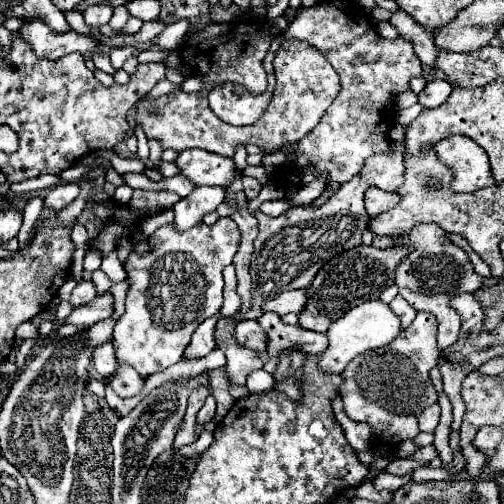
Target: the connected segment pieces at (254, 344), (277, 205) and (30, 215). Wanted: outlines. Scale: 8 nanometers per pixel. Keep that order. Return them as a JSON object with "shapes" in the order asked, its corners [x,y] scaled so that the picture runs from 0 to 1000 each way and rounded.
{"shapes":[[[[506,635],[474,639],[466,667],[470,667],[470,679],[478,687],[486,687],[486,690],[498,690],[498,694],[510,694],[510,698],[526,698],[530,694],[534,667],[518,651],[518,643],[506,639]]],[[[569,397],[522,401],[522,405],[518,405],[518,417],[522,417],[526,425],[534,425],[534,429],[554,429],[554,425],[562,425],[565,417],[573,417],[573,405],[569,405]]],[[[65,389],[54,397],[50,413],[46,413],[46,448],[42,448],[42,460],[38,460],[38,484],[46,488],[50,476],[58,476],[58,460],[62,460],[62,448],[73,440],[77,425],[81,425],[81,413],[85,413],[85,393],[77,389]]]]}

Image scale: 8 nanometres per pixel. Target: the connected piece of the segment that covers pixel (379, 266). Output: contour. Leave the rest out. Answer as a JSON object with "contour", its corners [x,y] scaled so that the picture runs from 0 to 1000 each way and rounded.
{"contour":[[[708,488],[688,500],[677,500],[653,524],[645,524],[621,563],[609,571],[613,575],[613,599],[605,607],[605,619],[593,623],[597,647],[621,659],[649,659],[653,643],[669,631],[677,631],[692,611],[704,611],[708,603],[720,603],[728,595],[748,595],[752,583],[784,563],[784,532],[792,520],[815,500],[808,488],[792,492],[772,492],[772,496],[752,496],[744,488]]]}

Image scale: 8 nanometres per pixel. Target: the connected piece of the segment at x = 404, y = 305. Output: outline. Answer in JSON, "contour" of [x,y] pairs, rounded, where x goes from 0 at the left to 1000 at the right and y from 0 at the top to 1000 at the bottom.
{"contour":[[[788,587],[776,603],[772,603],[772,611],[796,631],[796,651],[804,655],[804,651],[812,651],[812,643],[819,639],[819,631],[823,631],[823,615],[812,607],[812,599],[804,599],[796,587]]]}

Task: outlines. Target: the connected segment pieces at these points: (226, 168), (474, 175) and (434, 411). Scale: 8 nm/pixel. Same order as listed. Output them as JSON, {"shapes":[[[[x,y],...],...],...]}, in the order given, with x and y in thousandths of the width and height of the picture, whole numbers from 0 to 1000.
{"shapes":[[[[367,298],[355,306],[351,321],[359,345],[371,349],[391,369],[454,369],[470,349],[470,329],[462,313],[431,310],[407,298]]],[[[891,270],[863,288],[867,310],[911,349],[903,353],[903,381],[942,381],[978,369],[970,313],[954,290],[927,270]]],[[[859,802],[851,810],[839,813],[839,821],[831,825],[831,849],[835,857],[859,857],[871,841],[871,821],[875,821],[875,810],[871,802]]]]}

